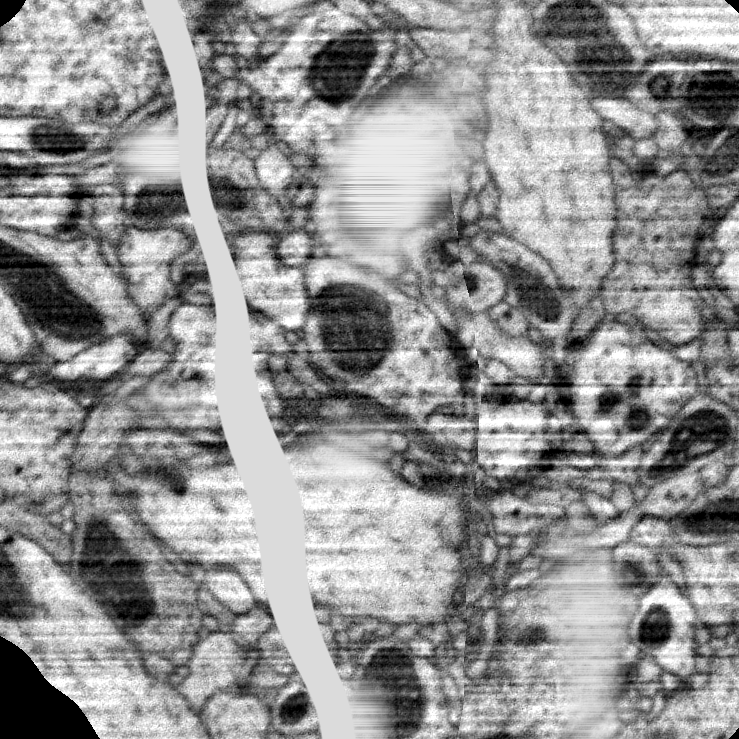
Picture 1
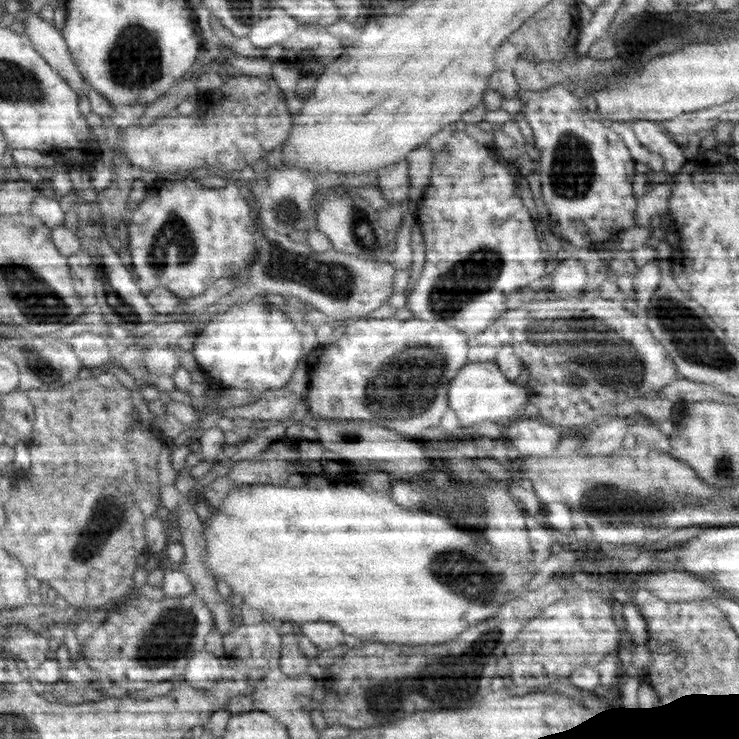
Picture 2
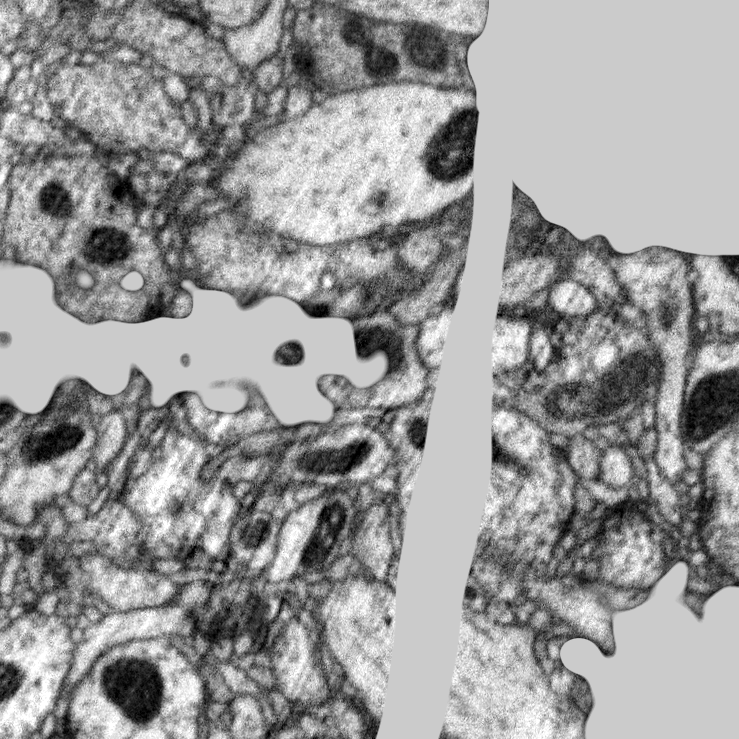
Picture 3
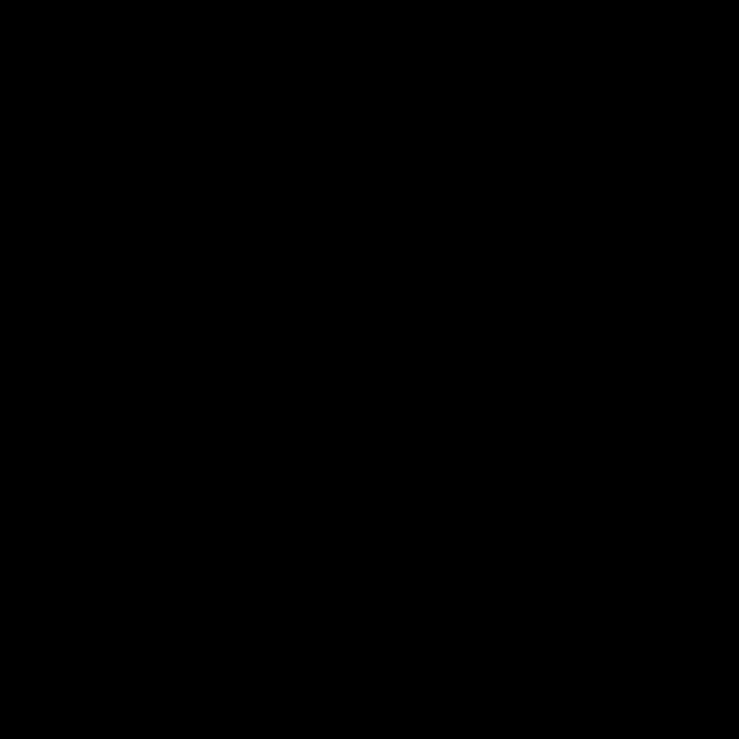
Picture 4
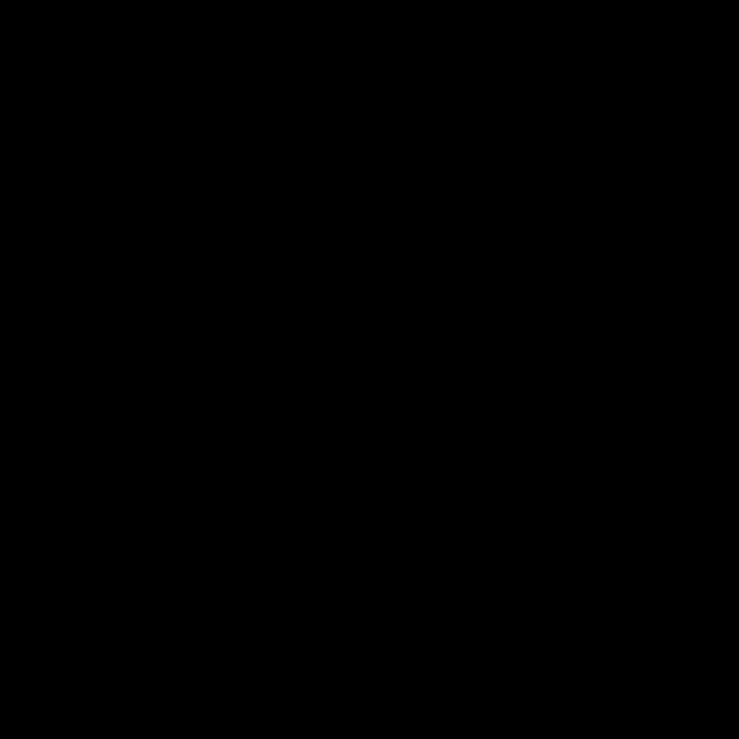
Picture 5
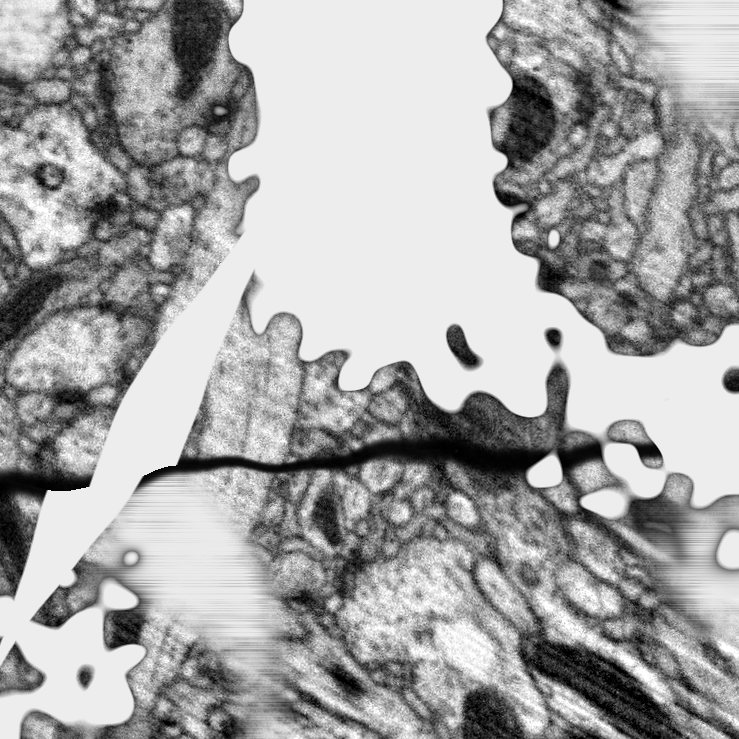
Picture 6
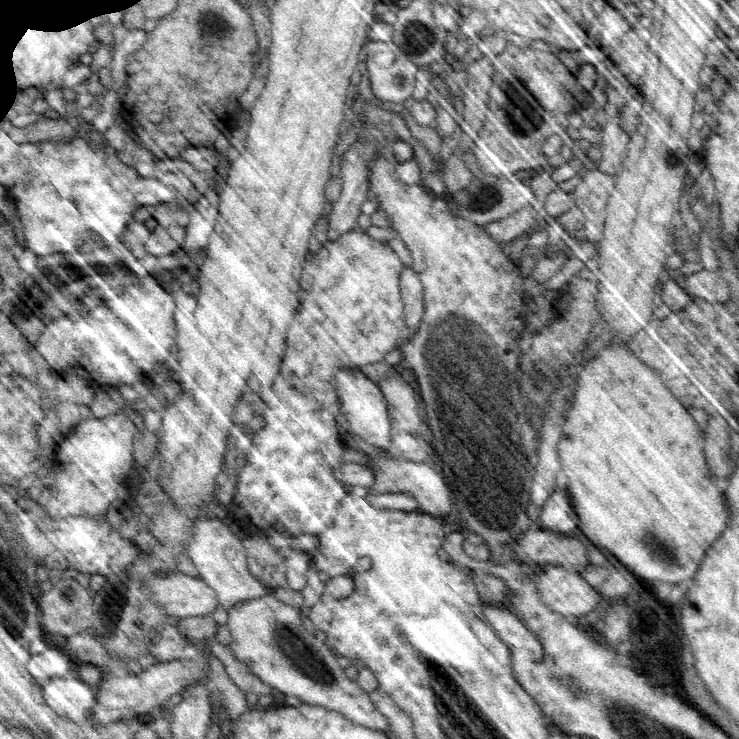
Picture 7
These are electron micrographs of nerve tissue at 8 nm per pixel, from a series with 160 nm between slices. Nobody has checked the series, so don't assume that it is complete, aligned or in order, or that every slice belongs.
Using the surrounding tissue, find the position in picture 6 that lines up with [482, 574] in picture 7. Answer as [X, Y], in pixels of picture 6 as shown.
[486, 551]

